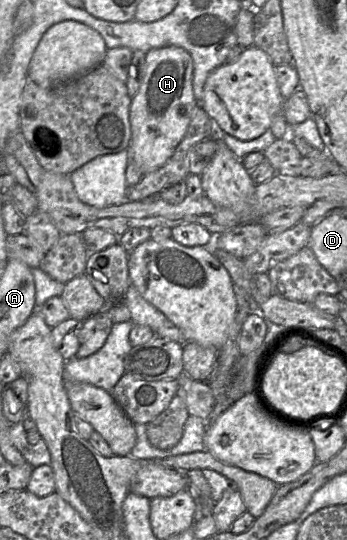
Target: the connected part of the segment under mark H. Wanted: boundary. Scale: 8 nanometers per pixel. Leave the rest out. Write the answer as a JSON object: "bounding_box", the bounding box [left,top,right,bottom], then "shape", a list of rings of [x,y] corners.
{"bounding_box":[128,46,198,175],"shape":[[[164,46],[153,48],[146,53],[145,75],[130,105],[131,141],[128,148],[129,160],[143,175],[163,166],[183,139],[192,119],[192,109],[198,104],[193,94],[192,80],[193,61],[185,49],[178,46]]]}

